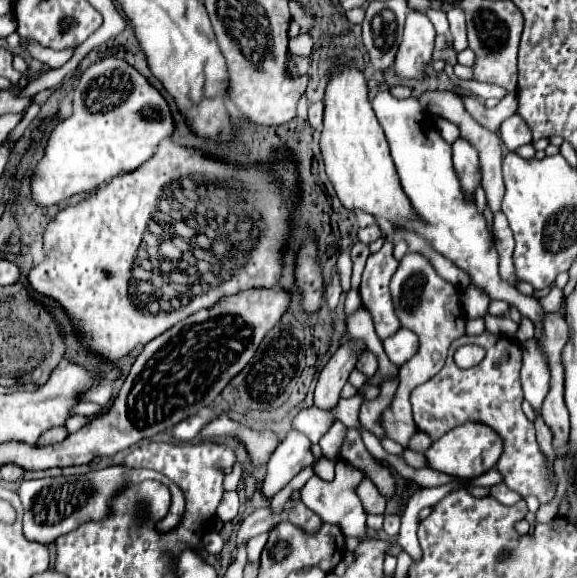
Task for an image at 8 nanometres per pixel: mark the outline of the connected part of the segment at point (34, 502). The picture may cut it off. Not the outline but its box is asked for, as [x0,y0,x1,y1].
[18,464,186,544]

